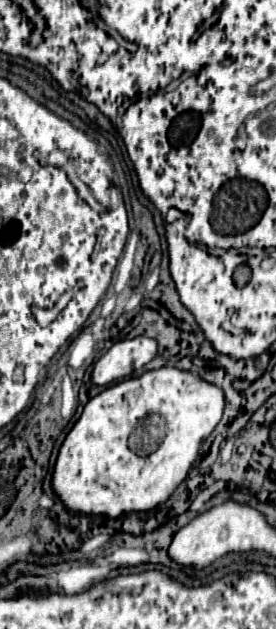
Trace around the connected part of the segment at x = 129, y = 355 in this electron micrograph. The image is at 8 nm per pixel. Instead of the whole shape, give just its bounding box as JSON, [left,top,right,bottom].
[92,337,158,385]

